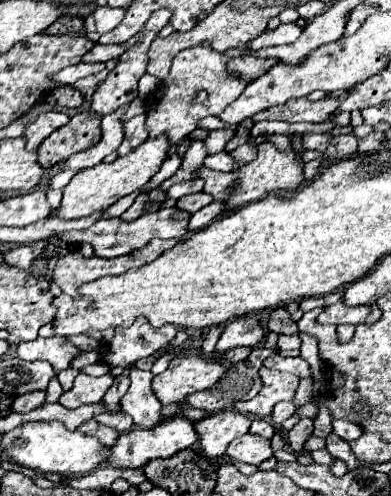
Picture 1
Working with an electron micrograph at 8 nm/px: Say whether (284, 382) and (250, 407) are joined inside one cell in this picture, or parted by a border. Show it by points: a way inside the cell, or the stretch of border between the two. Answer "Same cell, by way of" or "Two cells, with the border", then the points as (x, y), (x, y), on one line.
Same cell, by way of (275, 397), (264, 400)

